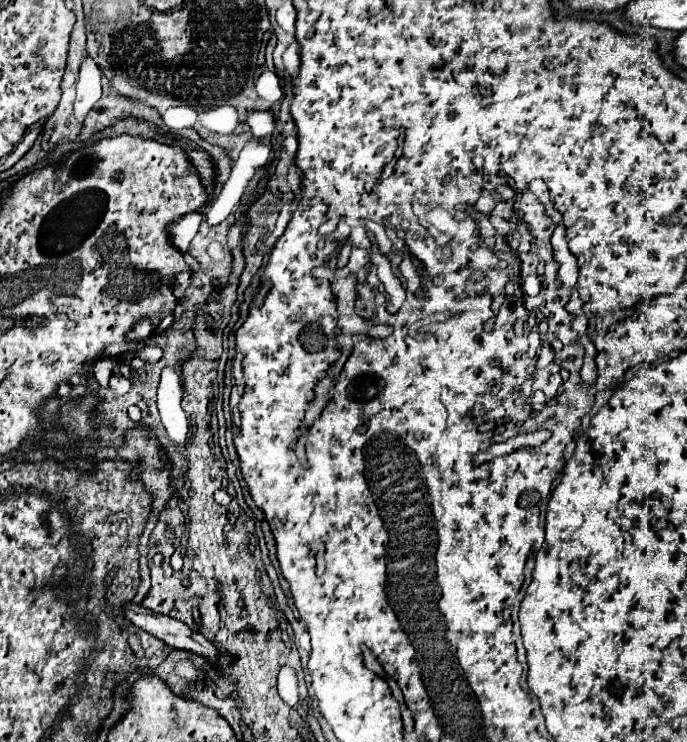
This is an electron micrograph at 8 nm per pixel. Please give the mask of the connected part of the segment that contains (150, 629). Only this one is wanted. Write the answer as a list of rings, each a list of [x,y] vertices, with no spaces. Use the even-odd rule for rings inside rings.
[[[126,602],[124,604],[124,616],[134,626],[138,626],[138,628],[146,630],[148,634],[152,634],[154,638],[166,642],[170,648],[178,648],[178,650],[188,650],[188,652],[200,654],[210,664],[214,664],[218,660],[216,646],[212,642],[208,642],[200,632],[190,630],[184,622],[180,622],[176,618],[150,612],[148,608],[142,608],[142,606],[134,604],[134,602]]]

